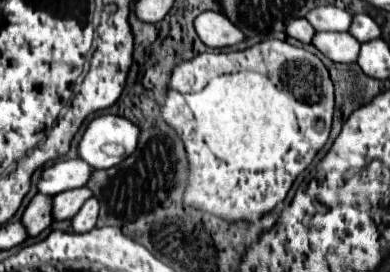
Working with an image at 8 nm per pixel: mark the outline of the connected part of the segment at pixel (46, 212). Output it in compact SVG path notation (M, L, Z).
M35 194L33 200L29 202L29 206L25 208L23 216L21 216L21 224L25 226L27 236L35 238L51 222L53 222L53 218L51 218L51 198L45 198L43 194Z

